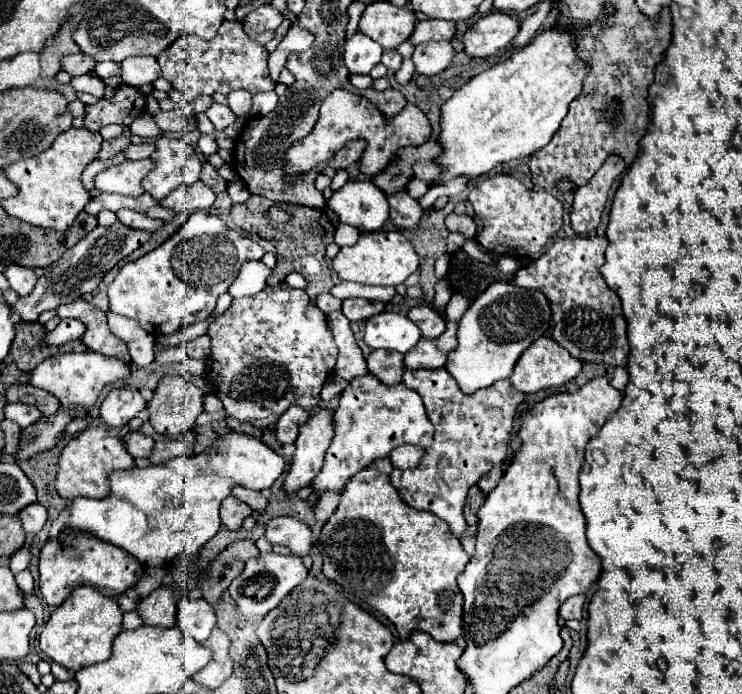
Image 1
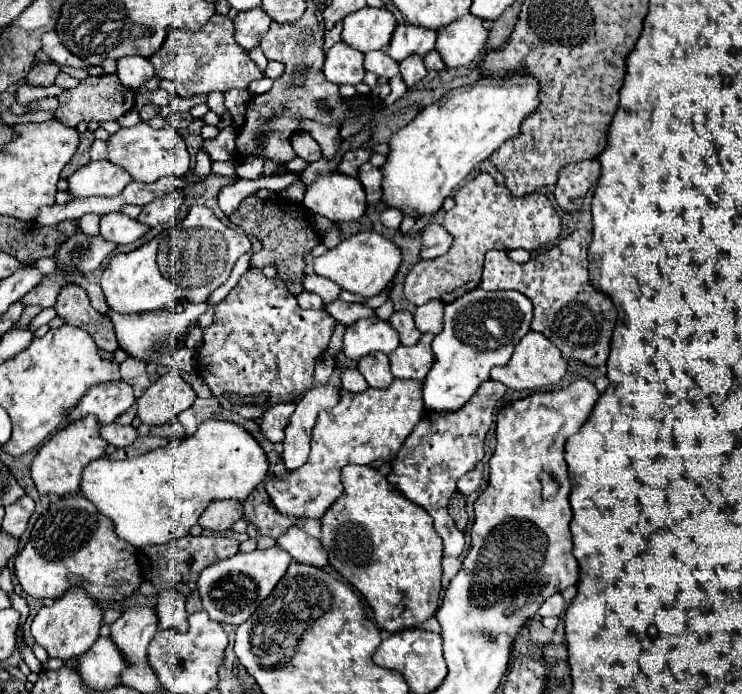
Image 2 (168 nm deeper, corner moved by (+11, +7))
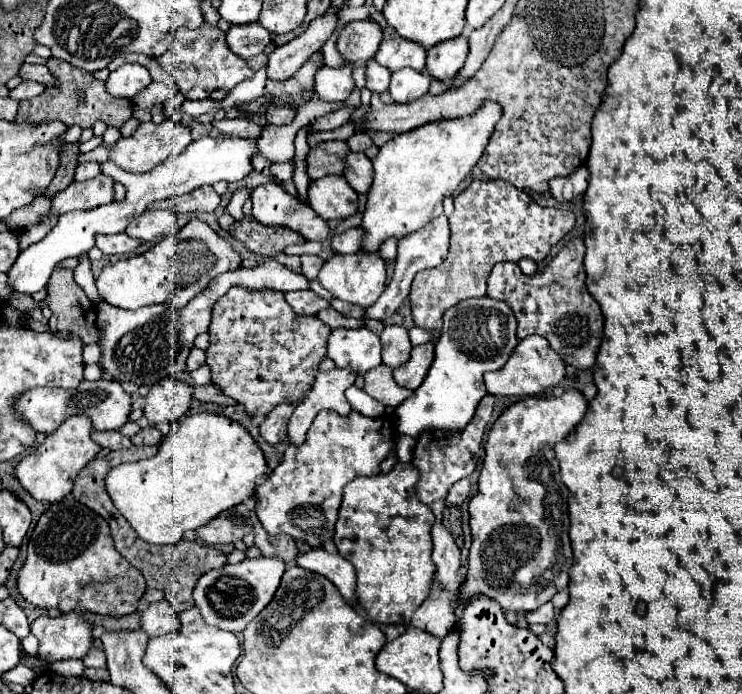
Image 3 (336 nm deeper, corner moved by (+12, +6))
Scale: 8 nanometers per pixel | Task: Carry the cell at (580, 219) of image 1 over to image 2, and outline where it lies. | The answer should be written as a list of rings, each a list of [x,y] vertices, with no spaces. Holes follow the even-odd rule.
[[[595,159],[579,161],[563,167],[559,171],[559,179],[553,191],[559,207],[563,207],[569,213],[581,209],[581,201],[589,191],[589,187],[599,179],[599,173],[601,173],[601,167]]]

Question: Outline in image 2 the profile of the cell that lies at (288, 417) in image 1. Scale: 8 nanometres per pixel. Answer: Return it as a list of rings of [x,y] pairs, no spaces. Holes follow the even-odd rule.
[[[281,403],[281,405],[275,405],[273,409],[267,409],[267,413],[263,415],[263,421],[261,421],[261,433],[271,441],[271,443],[277,443],[277,441],[283,441],[283,431],[289,423],[289,417],[295,409],[295,403]]]

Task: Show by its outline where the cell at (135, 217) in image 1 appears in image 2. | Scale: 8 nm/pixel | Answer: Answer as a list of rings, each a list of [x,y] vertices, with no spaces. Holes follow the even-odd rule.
[[[107,213],[101,217],[101,237],[115,245],[127,245],[137,241],[149,231],[147,225],[141,225],[135,219],[129,219],[123,213]]]

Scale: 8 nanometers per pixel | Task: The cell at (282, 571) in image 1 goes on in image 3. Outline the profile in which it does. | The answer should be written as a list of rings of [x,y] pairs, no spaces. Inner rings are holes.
[[[246,558],[240,564],[226,564],[202,574],[194,586],[194,600],[210,626],[240,634],[246,624],[252,622],[272,600],[282,574],[284,562],[280,562],[280,558]]]

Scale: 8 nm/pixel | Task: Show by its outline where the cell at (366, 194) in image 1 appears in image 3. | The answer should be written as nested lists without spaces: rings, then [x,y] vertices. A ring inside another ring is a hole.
[[[324,176],[308,186],[308,204],[324,220],[344,220],[358,212],[358,194],[342,176]]]

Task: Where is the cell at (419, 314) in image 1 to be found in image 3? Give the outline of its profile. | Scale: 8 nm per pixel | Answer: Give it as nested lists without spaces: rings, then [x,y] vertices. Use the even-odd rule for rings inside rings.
[[[386,326],[380,334],[382,340],[382,360],[384,364],[396,368],[400,364],[404,364],[410,358],[410,338],[408,338],[408,330],[404,326]]]

